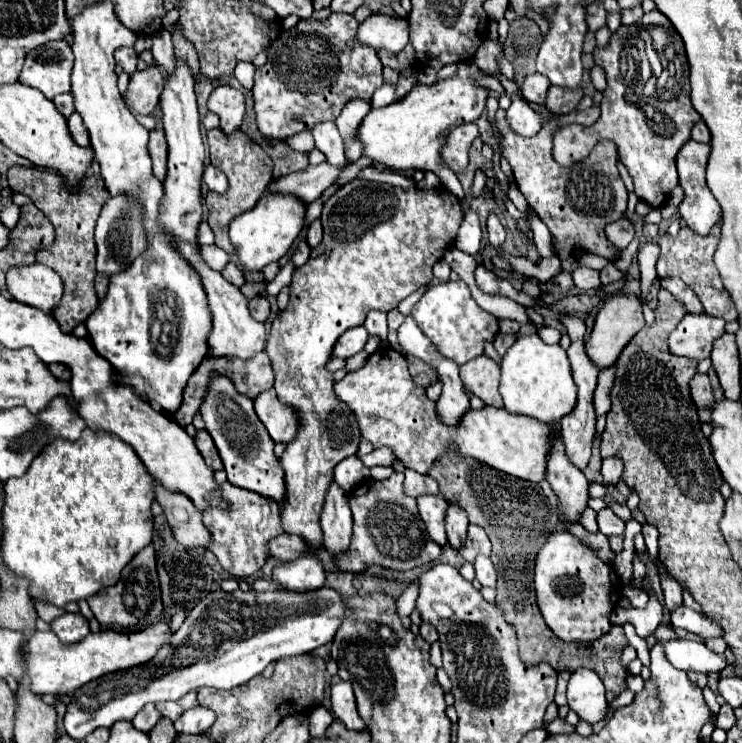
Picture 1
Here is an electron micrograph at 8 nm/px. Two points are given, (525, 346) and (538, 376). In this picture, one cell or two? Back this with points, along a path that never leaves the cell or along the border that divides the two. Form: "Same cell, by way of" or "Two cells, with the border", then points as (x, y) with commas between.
Same cell, by way of (533, 361)

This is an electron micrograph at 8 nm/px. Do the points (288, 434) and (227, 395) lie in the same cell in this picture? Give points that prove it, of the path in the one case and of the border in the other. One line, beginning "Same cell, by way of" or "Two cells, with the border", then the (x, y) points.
Two cells, with the border (254, 399), (254, 409), (256, 415), (258, 416), (260, 423), (263, 423), (263, 426), (267, 429), (268, 435), (273, 439), (273, 442), (276, 443)

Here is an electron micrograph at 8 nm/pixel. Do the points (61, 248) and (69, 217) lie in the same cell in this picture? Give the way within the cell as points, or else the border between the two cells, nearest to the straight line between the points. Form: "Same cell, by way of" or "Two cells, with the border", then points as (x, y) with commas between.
Same cell, by way of (71, 234)

